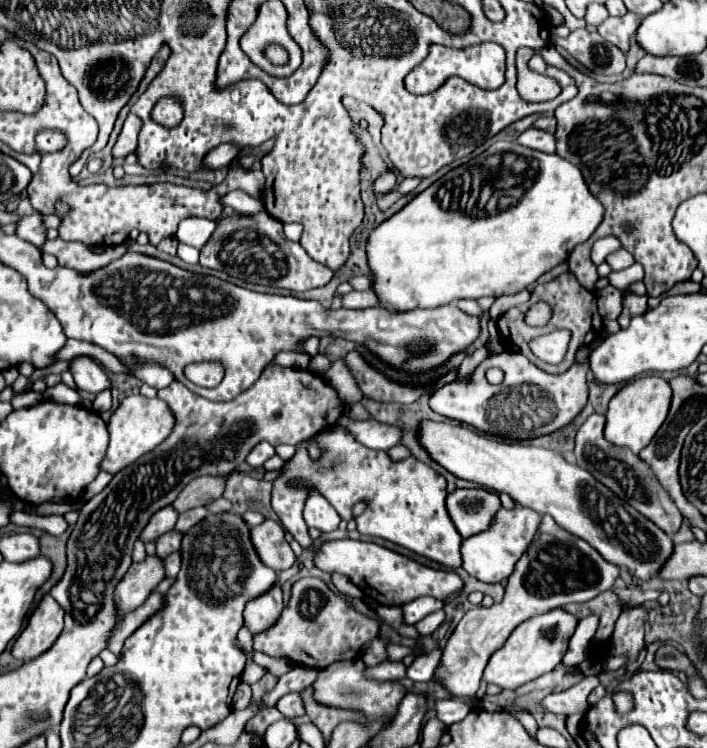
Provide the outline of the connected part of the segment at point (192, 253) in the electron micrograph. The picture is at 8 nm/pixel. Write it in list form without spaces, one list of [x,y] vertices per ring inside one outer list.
[[[179,245],[177,255],[179,255],[185,263],[197,263],[197,261],[199,261],[199,251],[197,251],[195,247],[189,247],[189,245]]]

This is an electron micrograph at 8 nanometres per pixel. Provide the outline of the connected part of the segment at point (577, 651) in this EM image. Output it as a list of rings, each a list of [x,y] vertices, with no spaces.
[[[587,617],[587,619],[579,621],[579,625],[577,625],[577,629],[569,641],[569,649],[567,649],[561,665],[575,667],[589,657],[589,643],[593,639],[595,629],[597,629],[597,617]]]

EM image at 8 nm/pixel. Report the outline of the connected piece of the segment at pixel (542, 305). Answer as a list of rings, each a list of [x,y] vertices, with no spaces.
[[[539,301],[535,305],[529,307],[527,315],[525,315],[525,321],[531,325],[531,327],[541,327],[541,325],[547,325],[549,323],[549,317],[553,315],[553,311],[549,309],[549,303],[545,301]]]

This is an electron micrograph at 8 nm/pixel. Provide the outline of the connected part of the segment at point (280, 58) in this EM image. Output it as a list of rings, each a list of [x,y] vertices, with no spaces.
[[[277,43],[267,45],[267,47],[265,47],[265,55],[267,55],[267,59],[269,59],[271,63],[275,63],[275,65],[285,65],[285,63],[289,61],[289,53],[285,51],[285,47],[281,47],[281,45],[277,45]]]

